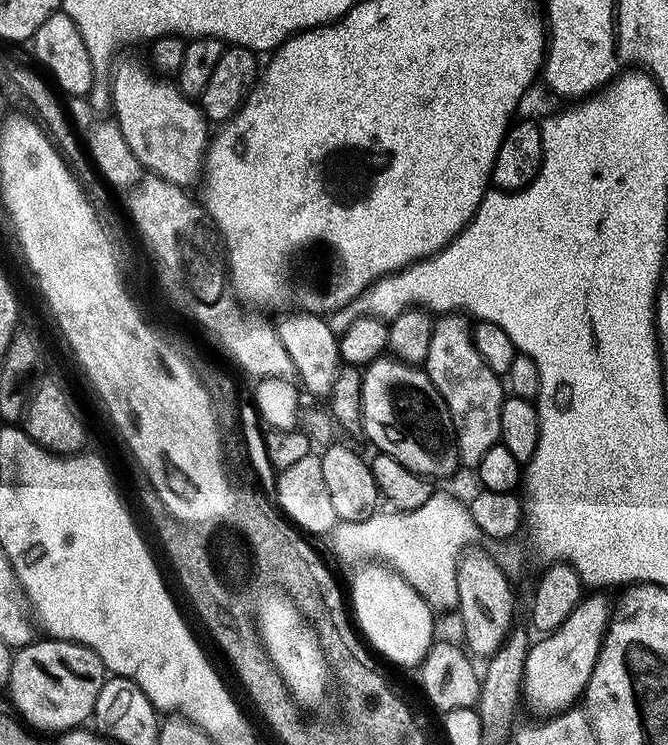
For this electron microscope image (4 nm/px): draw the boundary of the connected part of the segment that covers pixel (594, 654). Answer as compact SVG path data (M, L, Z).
M588 594L580 605L553 632L538 639L528 649L522 685L522 700L540 718L559 714L575 705L583 697L590 682L590 674L598 660L604 641L604 631L610 619L610 600L604 594Z

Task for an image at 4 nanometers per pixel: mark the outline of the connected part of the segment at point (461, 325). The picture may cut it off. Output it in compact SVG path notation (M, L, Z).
M437 315L430 334L430 350L422 365L438 394L442 394L448 403L456 431L456 444L460 448L460 463L468 470L474 470L478 462L482 462L490 446L500 443L502 406L506 399L505 385L501 377L486 366L482 354L478 354L472 330L473 325L467 315Z

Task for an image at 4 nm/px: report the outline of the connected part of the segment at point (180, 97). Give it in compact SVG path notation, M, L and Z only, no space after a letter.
M122 60L110 73L110 99L111 111L122 130L122 138L126 138L126 146L134 150L140 165L166 182L177 186L189 186L195 180L197 183L210 143L210 124L199 103L185 96L175 83L159 80L164 78L145 61L144 65L140 60Z

